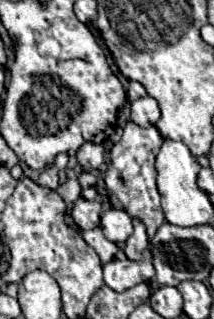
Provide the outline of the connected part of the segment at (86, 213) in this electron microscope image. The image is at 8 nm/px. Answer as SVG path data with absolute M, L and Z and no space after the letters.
M79 199L73 205L73 219L75 219L75 225L83 231L95 229L99 225L99 219L101 219L101 205L97 201Z

